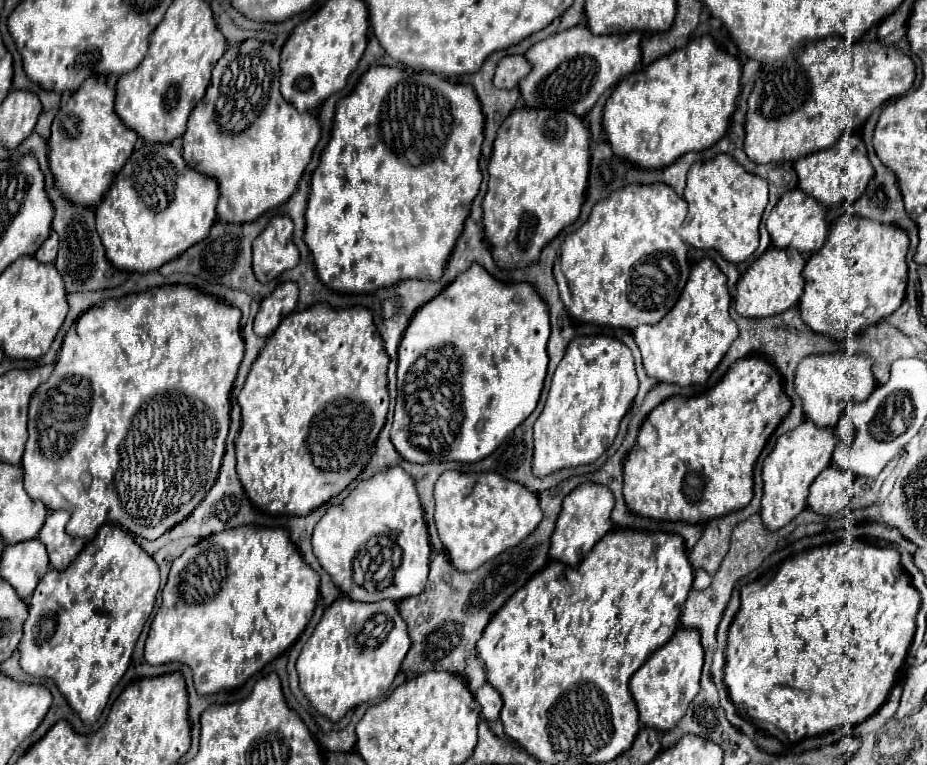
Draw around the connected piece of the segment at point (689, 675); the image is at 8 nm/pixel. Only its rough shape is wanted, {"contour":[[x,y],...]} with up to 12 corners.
{"contour":[[681,627],[631,677],[643,725],[669,731],[699,693],[703,647]]}

